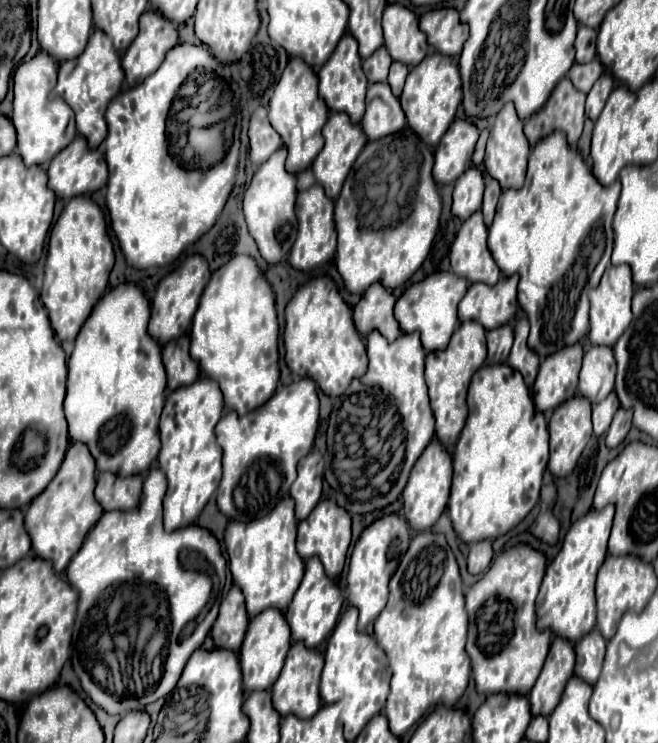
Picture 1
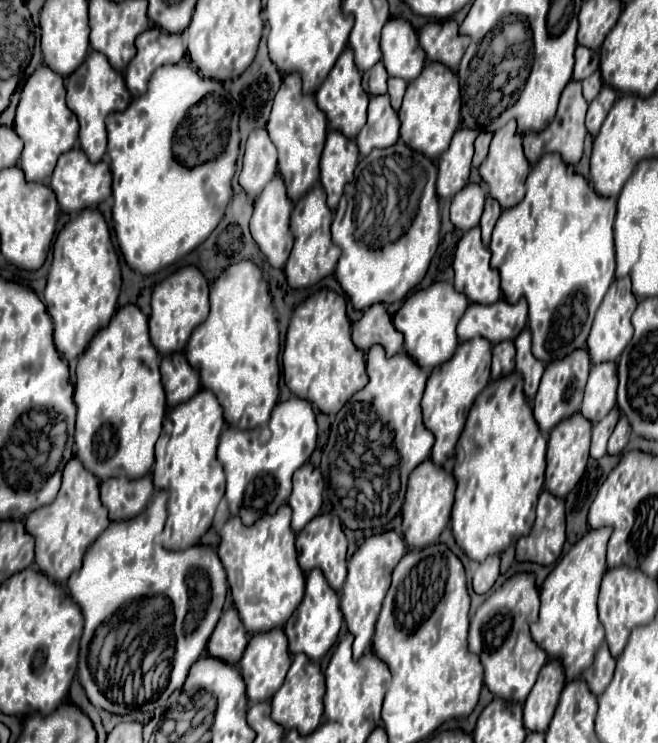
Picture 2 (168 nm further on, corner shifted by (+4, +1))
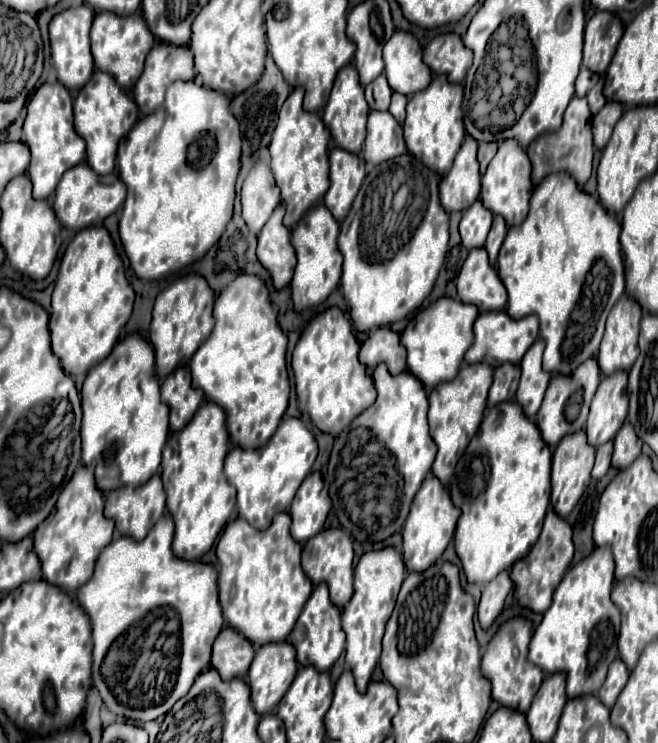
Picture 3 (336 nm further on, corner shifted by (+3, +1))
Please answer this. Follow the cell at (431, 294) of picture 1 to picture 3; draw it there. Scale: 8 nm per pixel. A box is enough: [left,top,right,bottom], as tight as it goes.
[402,299,478,391]

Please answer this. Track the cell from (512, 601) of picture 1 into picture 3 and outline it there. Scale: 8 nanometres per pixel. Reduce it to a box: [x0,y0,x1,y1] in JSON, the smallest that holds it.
[482,619,544,713]

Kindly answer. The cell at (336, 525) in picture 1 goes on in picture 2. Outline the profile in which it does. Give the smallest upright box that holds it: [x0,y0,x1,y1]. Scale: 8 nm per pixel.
[297,511,347,591]

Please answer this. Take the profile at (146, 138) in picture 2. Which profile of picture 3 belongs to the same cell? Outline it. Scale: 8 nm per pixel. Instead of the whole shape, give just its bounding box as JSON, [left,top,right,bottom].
[118,81,241,281]

